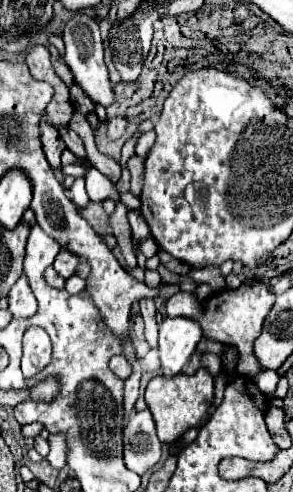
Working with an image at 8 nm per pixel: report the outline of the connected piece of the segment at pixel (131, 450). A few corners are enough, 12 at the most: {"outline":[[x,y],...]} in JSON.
{"outline":[[147,409],[123,431],[125,465],[143,475],[161,457]]}

